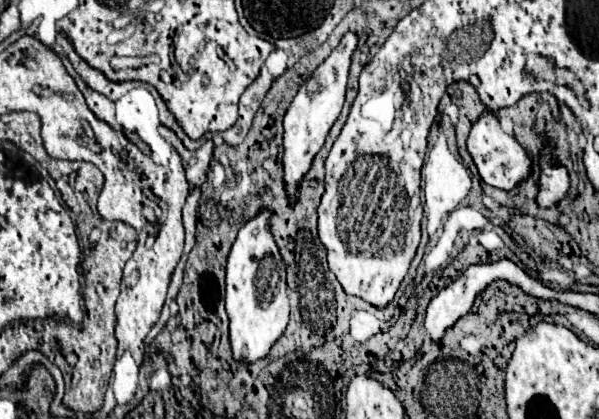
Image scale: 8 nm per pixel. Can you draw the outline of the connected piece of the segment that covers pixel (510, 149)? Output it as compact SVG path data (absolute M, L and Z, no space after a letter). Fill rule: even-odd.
M493 114L481 116L481 120L475 126L472 126L467 139L467 150L475 166L477 166L477 170L479 170L479 176L489 186L495 186L495 188L501 188L501 190L511 190L521 180L525 180L527 174L529 174L531 160L527 158L521 144L517 144L517 140L513 136L503 132L501 126L499 126L499 120Z

